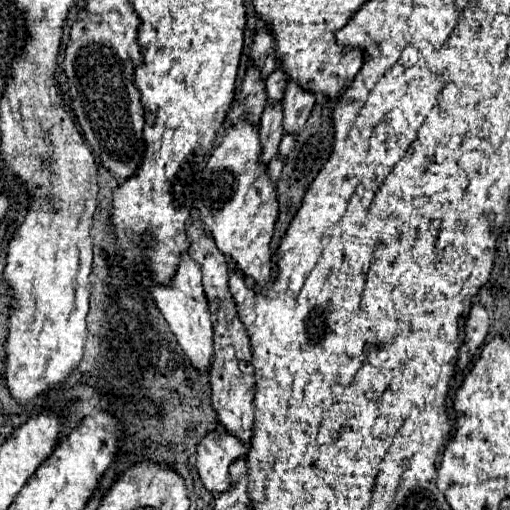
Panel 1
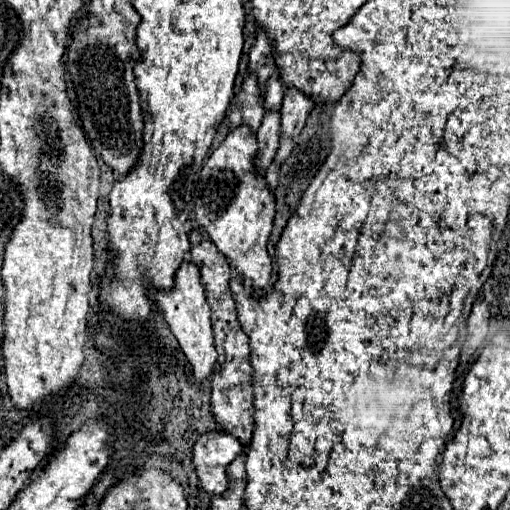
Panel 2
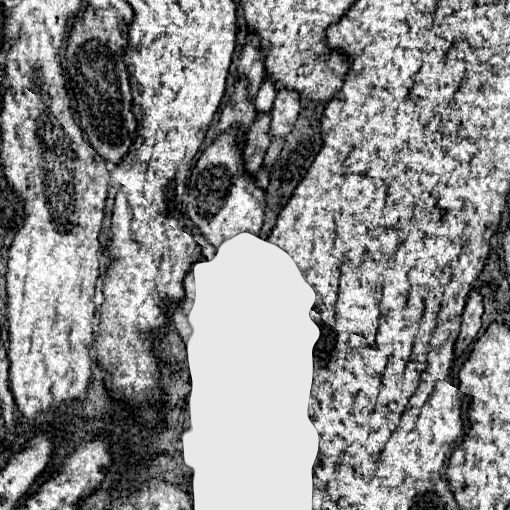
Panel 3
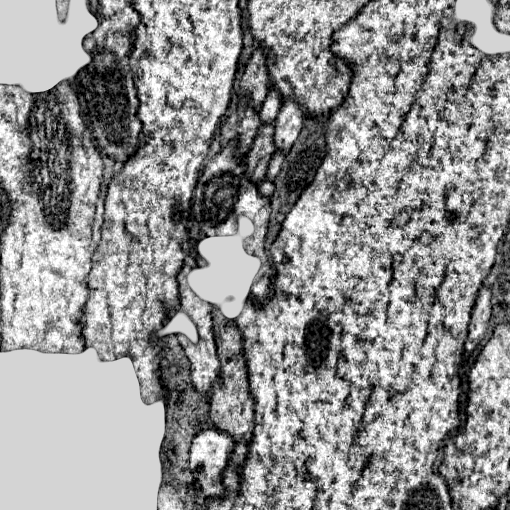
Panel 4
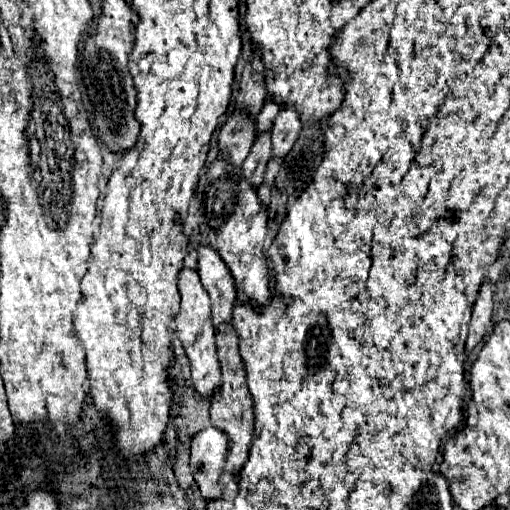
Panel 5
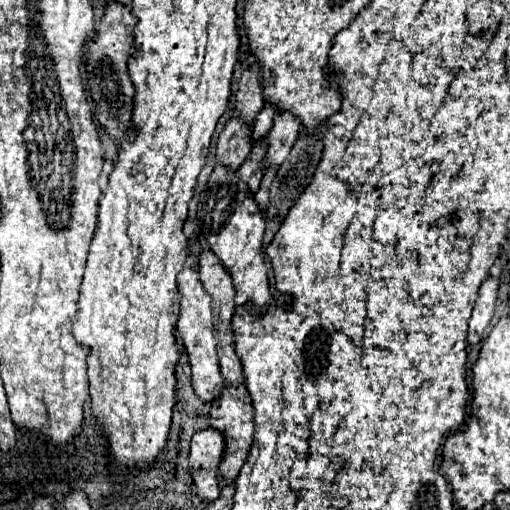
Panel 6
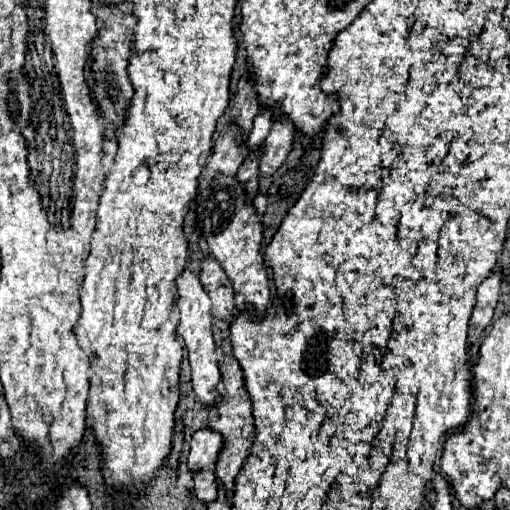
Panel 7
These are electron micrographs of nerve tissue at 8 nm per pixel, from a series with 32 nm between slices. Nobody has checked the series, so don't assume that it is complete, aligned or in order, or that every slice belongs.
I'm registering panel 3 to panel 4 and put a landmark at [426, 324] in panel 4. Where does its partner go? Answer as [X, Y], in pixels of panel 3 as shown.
[419, 319]

